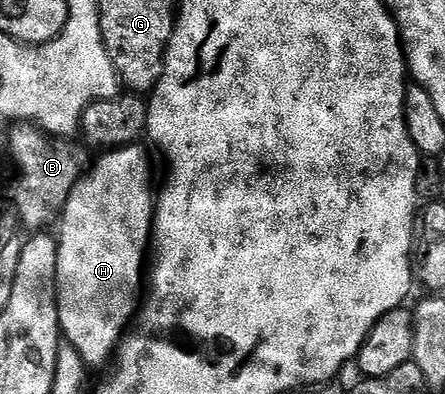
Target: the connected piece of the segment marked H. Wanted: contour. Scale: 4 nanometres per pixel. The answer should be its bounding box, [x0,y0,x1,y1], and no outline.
[56,146,156,366]

